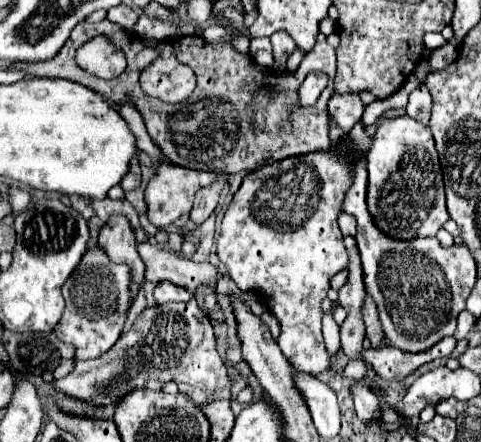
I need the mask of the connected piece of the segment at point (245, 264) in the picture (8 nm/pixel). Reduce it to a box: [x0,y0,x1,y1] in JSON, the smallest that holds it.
[217,154,349,374]

